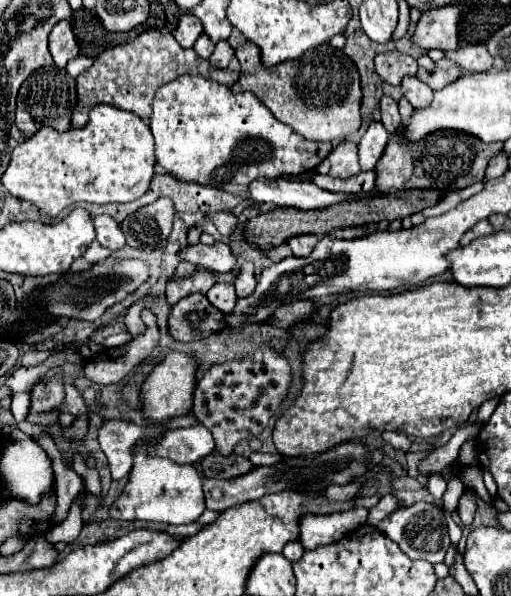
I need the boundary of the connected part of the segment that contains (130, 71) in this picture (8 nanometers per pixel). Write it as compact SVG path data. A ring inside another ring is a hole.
M146 30L138 38L100 54L94 64L76 78L78 104L72 112L72 128L82 128L88 122L90 108L96 104L110 104L134 112L142 120L148 120L152 114L154 90L160 84L178 78L180 74L206 76L210 74L210 64L208 60L202 60L192 48L182 48L170 32Z

